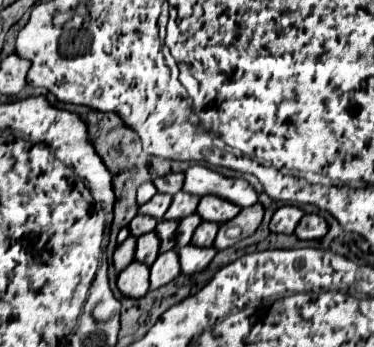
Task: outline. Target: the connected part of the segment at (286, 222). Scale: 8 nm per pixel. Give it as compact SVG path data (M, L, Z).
M285 205L275 211L275 215L271 219L271 231L291 235L301 217L303 217L303 209L299 209L297 205Z

